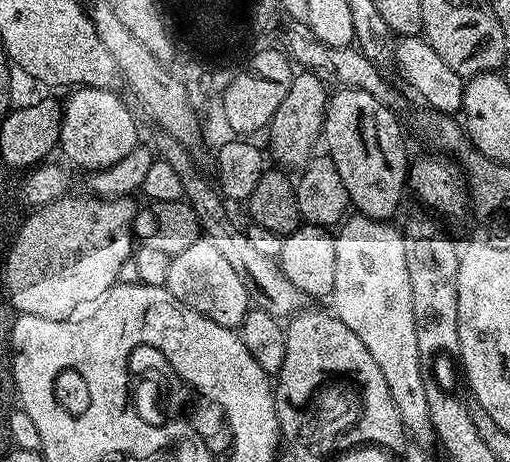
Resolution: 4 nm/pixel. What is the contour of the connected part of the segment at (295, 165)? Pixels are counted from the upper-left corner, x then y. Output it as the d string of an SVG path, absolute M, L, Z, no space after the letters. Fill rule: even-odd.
M299 72L294 75L289 84L289 92L285 92L285 100L281 100L281 108L277 108L277 112L273 112L271 117L271 125L269 133L271 133L271 154L269 150L269 158L271 158L276 167L282 168L284 171L294 172L302 171L303 167L311 161L316 153L315 145L320 145L321 135L323 134L323 118L327 114L327 104L329 101L328 87L317 76L306 72Z

